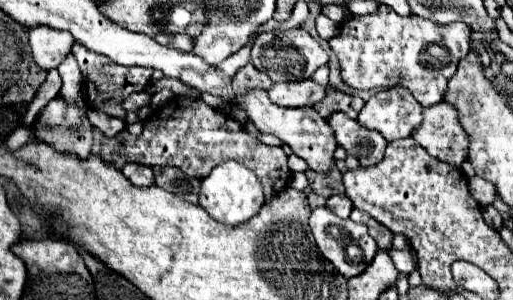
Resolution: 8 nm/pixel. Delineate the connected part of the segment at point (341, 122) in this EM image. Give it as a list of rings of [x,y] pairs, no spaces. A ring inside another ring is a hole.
[[[333,113],[327,117],[327,123],[333,129],[339,147],[343,147],[347,155],[357,157],[363,167],[371,167],[383,159],[387,141],[381,133],[361,127],[355,119],[345,117],[345,113]]]

